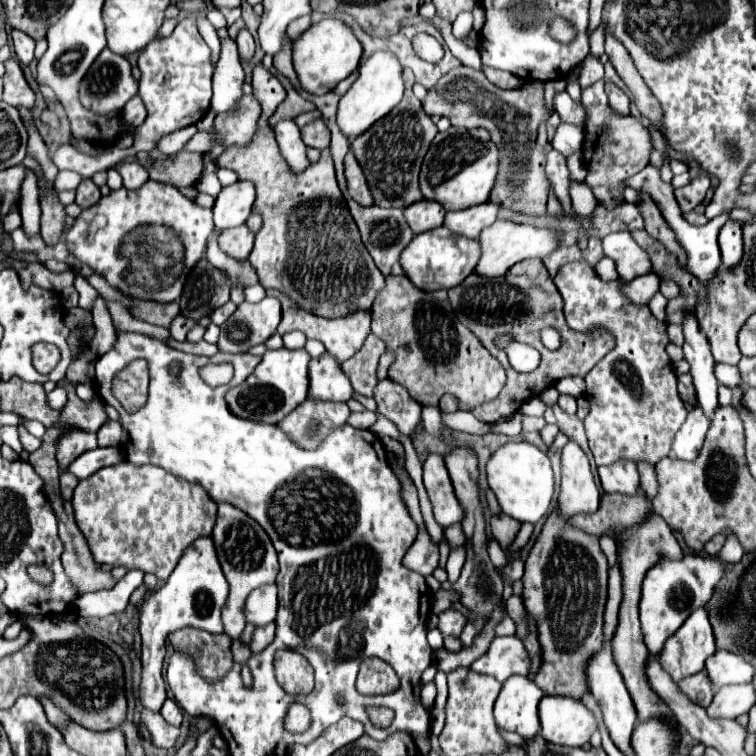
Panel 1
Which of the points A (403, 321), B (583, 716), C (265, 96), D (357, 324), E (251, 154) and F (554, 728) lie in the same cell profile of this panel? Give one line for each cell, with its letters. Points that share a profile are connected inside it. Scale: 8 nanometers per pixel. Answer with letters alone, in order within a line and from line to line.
A
B F
C E
D

